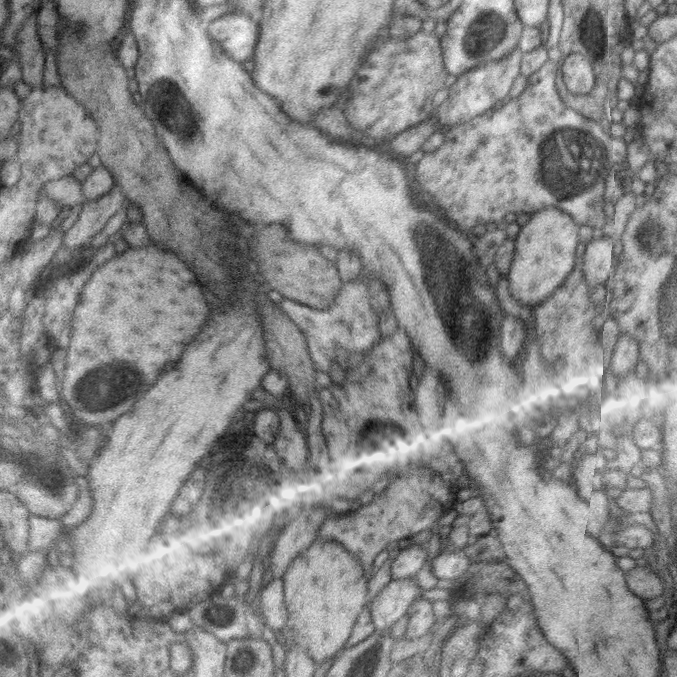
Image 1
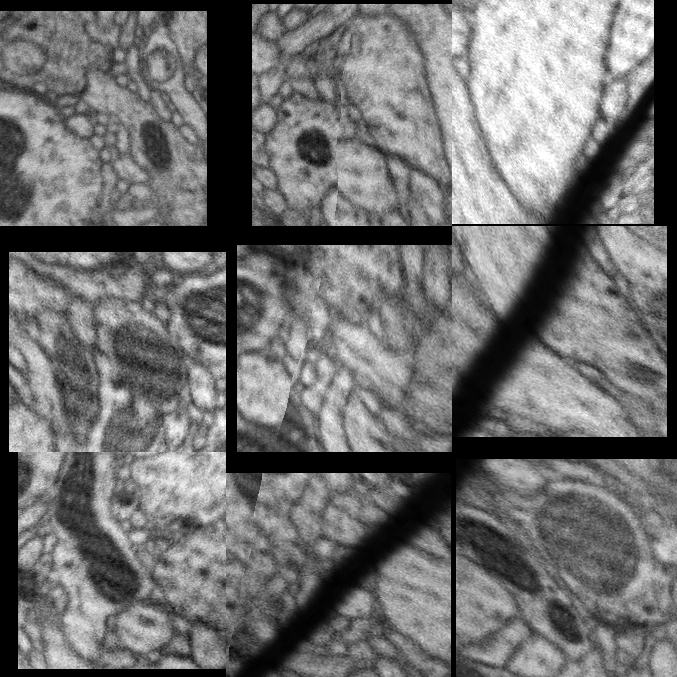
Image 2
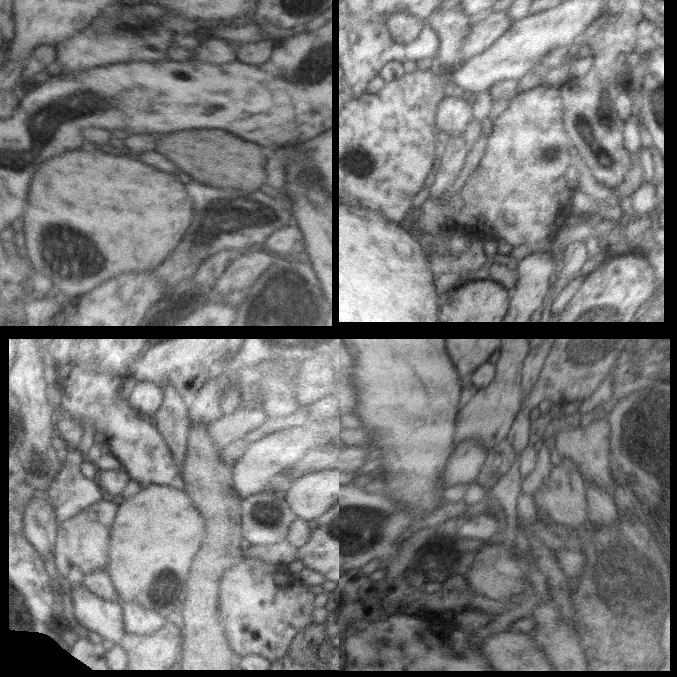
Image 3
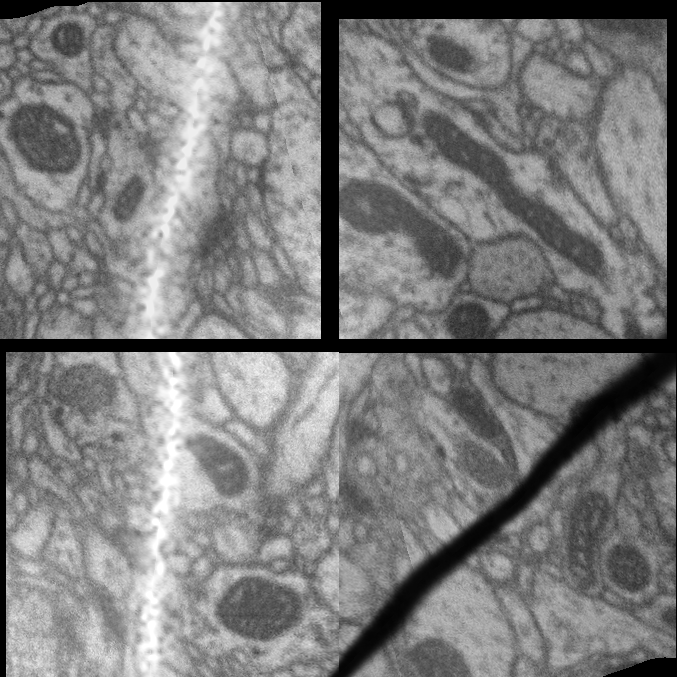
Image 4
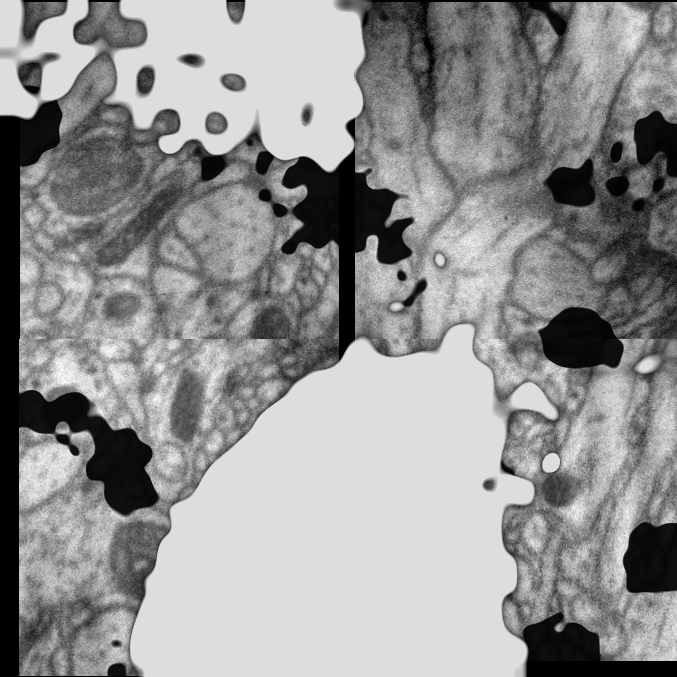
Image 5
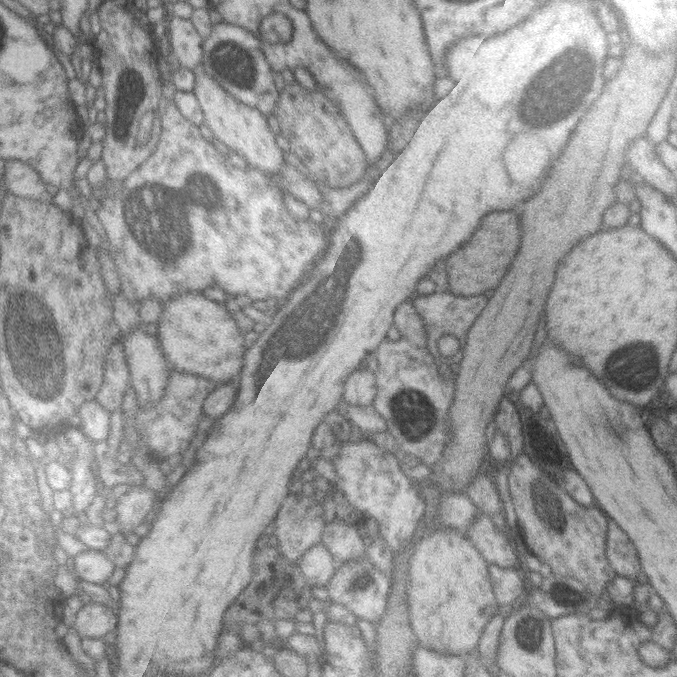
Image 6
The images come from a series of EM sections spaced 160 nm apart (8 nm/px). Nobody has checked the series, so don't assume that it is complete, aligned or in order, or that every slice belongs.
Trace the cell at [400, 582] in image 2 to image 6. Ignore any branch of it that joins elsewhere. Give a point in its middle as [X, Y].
[451, 594]

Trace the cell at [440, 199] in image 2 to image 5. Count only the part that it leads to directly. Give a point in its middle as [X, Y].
[640, 183]

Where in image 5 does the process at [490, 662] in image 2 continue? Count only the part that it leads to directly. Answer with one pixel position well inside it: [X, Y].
[171, 251]

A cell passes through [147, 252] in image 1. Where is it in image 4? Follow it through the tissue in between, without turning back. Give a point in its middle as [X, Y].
[567, 365]

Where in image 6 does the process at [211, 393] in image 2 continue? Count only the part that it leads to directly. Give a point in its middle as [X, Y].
[149, 371]

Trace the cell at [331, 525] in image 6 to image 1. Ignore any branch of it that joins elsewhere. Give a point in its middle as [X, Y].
[411, 559]

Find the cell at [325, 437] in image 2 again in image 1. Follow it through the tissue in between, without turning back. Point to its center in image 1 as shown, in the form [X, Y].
[438, 455]

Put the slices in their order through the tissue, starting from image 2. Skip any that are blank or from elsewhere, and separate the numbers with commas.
2, 5, 1, 6, 3, 4

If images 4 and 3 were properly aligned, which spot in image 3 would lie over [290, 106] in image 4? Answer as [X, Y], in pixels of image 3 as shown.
[418, 99]

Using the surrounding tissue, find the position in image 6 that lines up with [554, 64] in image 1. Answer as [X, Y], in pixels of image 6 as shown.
[166, 115]

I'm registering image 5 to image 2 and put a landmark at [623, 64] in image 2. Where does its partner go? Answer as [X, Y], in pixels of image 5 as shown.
[413, 28]

